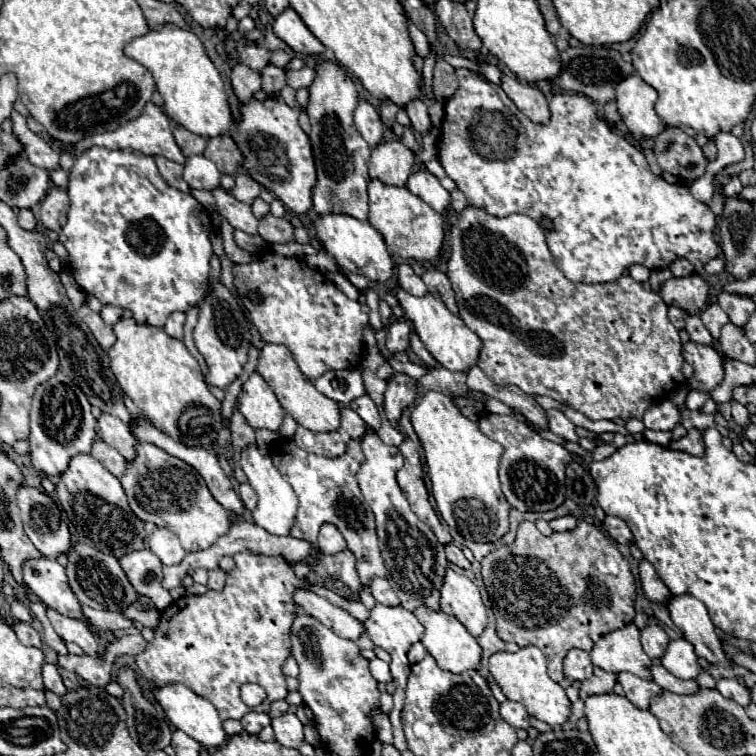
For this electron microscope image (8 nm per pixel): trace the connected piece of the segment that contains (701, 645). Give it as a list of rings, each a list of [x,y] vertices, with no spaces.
[[[693,595],[671,597],[669,613],[673,623],[683,631],[683,637],[695,647],[695,653],[719,667],[731,667],[733,661],[723,649],[723,641],[701,601]]]

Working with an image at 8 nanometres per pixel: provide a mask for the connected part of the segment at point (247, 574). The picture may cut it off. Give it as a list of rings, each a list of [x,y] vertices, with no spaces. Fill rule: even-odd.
[[[349,549],[335,555],[317,551],[313,557],[317,563],[311,567],[311,573],[299,579],[293,563],[285,561],[285,557],[267,557],[249,551],[233,555],[235,569],[227,573],[223,591],[185,595],[161,611],[155,639],[135,657],[137,667],[157,687],[183,683],[199,697],[211,701],[221,719],[241,719],[251,711],[269,713],[273,701],[287,697],[281,667],[290,656],[291,623],[297,615],[293,589],[321,585],[349,601],[359,601],[361,579],[357,577],[355,557]],[[243,683],[261,685],[267,691],[267,699],[257,707],[247,707],[239,697]]]

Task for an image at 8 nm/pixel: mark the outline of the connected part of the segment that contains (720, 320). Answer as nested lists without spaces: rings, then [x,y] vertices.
[[[713,303],[713,305],[709,305],[709,307],[701,313],[701,321],[703,321],[703,325],[709,329],[709,333],[717,339],[721,327],[729,321],[729,317],[727,317],[727,313],[725,313],[717,303]]]

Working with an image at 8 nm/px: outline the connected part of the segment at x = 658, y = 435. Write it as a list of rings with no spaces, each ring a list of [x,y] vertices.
[[[645,429],[645,431],[643,431],[643,437],[645,437],[647,441],[651,441],[651,443],[657,443],[657,445],[663,445],[663,447],[667,447],[667,445],[669,445],[669,439],[671,439],[671,433]]]

